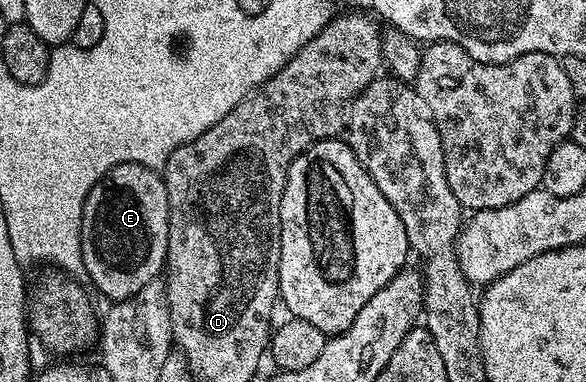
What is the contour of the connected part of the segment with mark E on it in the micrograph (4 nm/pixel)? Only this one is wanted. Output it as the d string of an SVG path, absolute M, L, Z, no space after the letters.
M139 163L116 165L90 190L82 210L82 271L100 294L107 295L107 300L132 297L163 274L168 253L169 215L168 189L163 176L153 167Z

